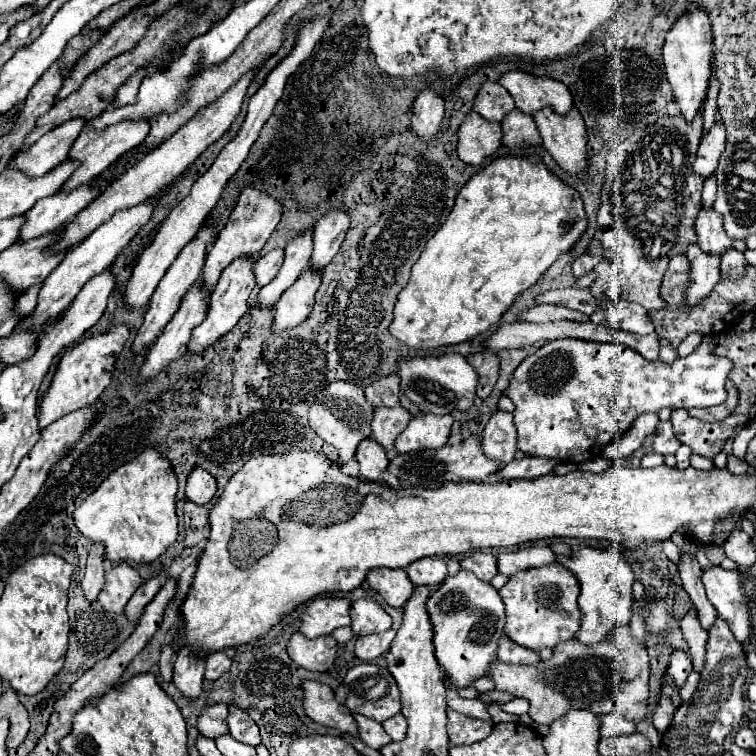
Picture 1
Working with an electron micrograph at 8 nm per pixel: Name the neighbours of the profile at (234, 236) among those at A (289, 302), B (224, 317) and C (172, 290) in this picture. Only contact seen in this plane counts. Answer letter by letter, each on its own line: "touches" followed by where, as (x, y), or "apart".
A: apart
B: touches (228, 265)
C: touches (206, 255)

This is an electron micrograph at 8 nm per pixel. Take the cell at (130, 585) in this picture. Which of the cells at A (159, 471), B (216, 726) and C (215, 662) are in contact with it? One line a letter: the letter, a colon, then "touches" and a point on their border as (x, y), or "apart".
A: touches (124, 561)
B: apart
C: apart

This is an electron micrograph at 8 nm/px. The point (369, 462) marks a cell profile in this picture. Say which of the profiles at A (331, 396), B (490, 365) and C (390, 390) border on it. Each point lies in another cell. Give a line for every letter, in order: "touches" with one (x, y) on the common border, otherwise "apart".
A: touches (358, 444)
B: apart
C: apart

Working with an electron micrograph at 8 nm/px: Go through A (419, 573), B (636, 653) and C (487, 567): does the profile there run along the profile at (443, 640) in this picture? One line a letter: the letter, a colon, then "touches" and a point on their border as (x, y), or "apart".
A: touches (441, 583)
B: touches (490, 664)
C: touches (476, 575)

